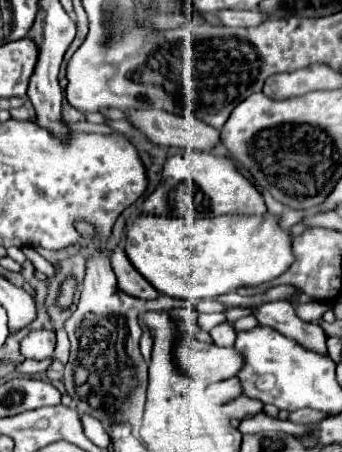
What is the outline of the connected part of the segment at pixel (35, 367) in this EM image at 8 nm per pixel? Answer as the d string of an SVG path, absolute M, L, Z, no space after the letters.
M26 359L26 361L22 361L20 365L16 365L16 371L18 371L18 373L24 373L24 375L44 373L46 369L50 369L50 359L44 359L44 361L34 361L34 359Z

